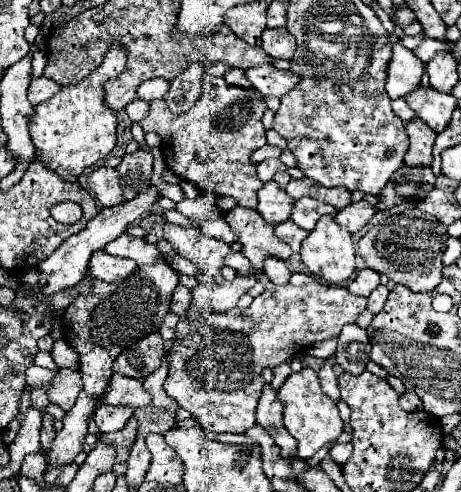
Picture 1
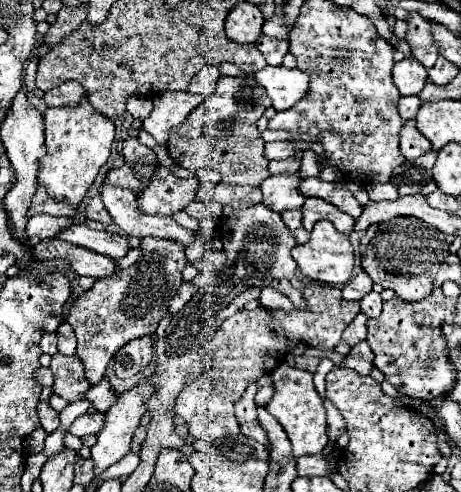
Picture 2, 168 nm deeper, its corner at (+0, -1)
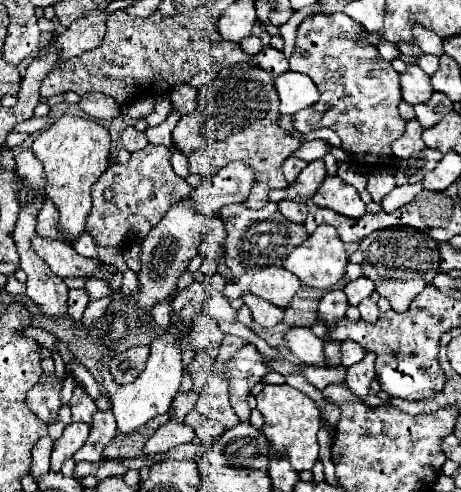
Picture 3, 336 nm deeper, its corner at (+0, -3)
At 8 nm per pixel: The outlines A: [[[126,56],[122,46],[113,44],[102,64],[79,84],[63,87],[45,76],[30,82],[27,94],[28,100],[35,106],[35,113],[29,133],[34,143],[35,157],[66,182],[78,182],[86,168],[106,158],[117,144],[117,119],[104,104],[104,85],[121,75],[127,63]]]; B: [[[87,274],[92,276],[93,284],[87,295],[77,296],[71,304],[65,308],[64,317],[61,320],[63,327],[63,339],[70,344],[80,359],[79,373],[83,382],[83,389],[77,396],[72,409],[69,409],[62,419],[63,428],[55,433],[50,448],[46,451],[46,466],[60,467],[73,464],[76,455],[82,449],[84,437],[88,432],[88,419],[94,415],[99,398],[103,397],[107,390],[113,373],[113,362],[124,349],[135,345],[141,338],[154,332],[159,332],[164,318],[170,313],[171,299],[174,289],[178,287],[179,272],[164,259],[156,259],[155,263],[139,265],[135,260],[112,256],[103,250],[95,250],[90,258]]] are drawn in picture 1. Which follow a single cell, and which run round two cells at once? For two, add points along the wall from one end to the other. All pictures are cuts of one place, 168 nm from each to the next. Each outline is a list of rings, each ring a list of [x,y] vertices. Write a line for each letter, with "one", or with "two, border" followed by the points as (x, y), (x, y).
A: two, border (63, 87), (44, 101), (38, 103), (35, 107)
B: two, border (139, 265), (130, 275), (118, 282), (93, 279)

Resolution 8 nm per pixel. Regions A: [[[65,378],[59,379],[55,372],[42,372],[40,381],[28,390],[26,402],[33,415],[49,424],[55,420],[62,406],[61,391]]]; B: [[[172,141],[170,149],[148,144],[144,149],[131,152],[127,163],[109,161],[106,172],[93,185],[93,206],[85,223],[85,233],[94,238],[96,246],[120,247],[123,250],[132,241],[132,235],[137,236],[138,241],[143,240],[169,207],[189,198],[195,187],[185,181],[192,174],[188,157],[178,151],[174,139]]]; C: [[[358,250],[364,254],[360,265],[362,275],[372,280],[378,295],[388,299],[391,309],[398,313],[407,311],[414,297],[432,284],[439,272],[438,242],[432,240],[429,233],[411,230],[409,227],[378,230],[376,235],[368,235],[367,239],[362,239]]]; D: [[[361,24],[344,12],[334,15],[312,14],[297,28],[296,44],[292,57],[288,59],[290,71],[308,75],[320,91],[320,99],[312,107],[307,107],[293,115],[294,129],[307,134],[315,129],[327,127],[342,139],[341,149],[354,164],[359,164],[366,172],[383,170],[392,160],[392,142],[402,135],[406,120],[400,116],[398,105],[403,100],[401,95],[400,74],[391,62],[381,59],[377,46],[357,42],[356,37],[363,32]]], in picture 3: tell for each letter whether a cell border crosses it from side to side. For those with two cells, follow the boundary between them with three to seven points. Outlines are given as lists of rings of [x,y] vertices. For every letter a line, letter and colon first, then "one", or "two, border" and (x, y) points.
A: one
B: two, border (170, 149), (169, 163), (171, 168), (184, 179)
C: one
D: one

